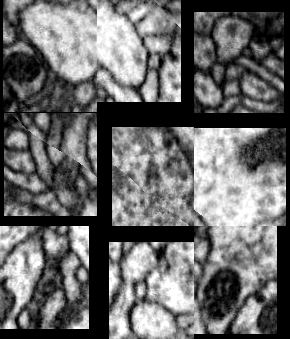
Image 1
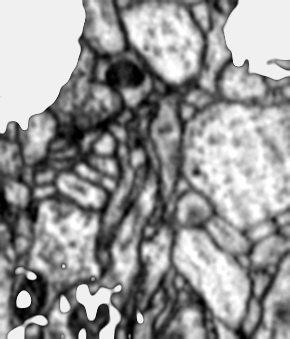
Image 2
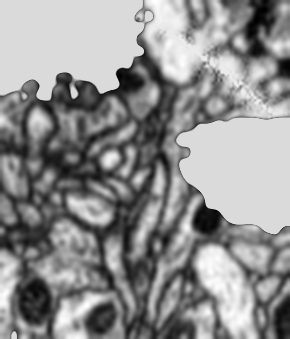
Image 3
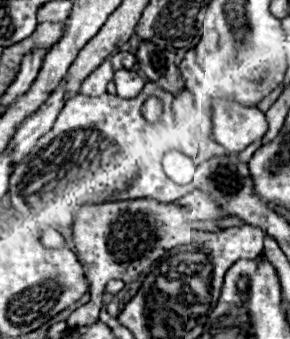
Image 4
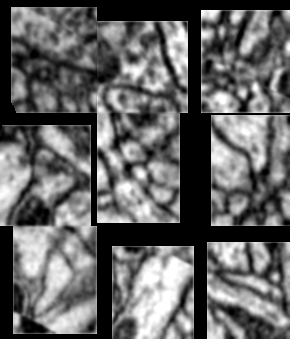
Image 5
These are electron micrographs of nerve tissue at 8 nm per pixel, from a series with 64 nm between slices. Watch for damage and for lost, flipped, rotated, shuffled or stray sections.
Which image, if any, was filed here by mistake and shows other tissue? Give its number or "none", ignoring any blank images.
4

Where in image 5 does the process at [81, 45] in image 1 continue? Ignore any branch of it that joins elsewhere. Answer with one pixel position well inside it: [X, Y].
[243, 119]

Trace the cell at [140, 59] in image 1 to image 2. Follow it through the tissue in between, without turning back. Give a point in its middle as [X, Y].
[216, 276]

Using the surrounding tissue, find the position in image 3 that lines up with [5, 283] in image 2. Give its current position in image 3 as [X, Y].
[10, 281]

